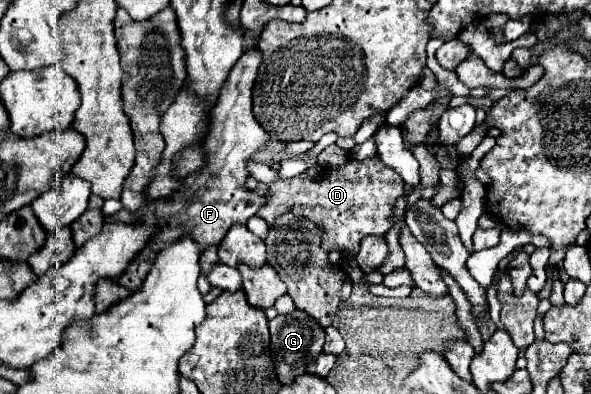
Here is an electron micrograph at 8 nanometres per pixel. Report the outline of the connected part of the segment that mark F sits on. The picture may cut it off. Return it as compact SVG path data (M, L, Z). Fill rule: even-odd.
M257 47L243 53L239 63L231 69L225 85L221 87L221 95L217 99L217 105L211 111L211 125L209 135L205 137L205 165L191 173L189 179L183 183L183 187L167 201L157 203L157 217L161 219L161 227L149 247L129 265L125 275L117 279L117 283L125 285L129 291L137 291L145 279L145 275L151 269L151 251L155 249L155 257L159 251L163 251L169 243L175 243L183 237L191 237L199 243L201 251L205 251L211 245L219 245L227 231L233 225L245 225L249 217L257 213L257 207L265 201L263 197L255 195L253 191L245 189L247 181L247 167L245 161L265 145L269 139L265 131L259 127L259 123L253 117L251 111L251 91L257 77L257 69L261 63L261 53Z

